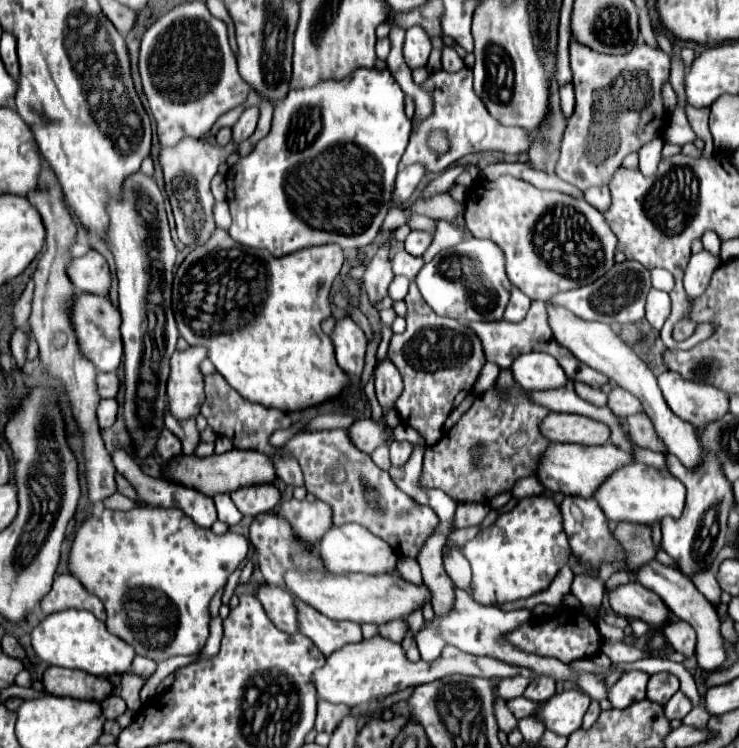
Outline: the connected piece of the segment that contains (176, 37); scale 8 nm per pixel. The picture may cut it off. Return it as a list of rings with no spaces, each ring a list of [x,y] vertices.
[[[183,2],[169,10],[165,16],[161,16],[151,28],[147,28],[139,48],[139,74],[145,96],[149,100],[149,108],[157,122],[161,146],[173,146],[185,134],[201,138],[211,130],[211,126],[221,114],[243,104],[247,94],[251,92],[249,84],[243,84],[237,72],[237,60],[227,40],[225,22],[211,16],[207,6],[201,2]]]

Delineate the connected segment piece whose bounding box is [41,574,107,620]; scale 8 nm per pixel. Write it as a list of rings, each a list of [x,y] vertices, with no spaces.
[[[61,574],[55,578],[51,592],[41,600],[43,614],[69,610],[69,608],[81,608],[93,612],[99,620],[105,620],[105,608],[103,602],[85,590],[85,586],[71,574]]]

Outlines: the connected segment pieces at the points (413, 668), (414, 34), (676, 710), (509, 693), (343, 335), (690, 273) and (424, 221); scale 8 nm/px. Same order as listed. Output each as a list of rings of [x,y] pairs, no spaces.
[[[381,636],[363,640],[361,644],[351,644],[351,648],[341,648],[341,652],[333,652],[329,660],[325,662],[323,668],[313,672],[313,686],[317,690],[317,696],[323,698],[325,702],[331,704],[345,704],[349,708],[355,706],[365,706],[371,700],[385,698],[389,694],[395,694],[399,690],[405,690],[409,686],[419,686],[427,684],[433,680],[439,680],[441,676],[451,676],[451,674],[465,674],[465,676],[481,676],[481,678],[541,678],[533,670],[525,666],[515,666],[497,658],[489,656],[473,656],[467,652],[461,652],[459,648],[445,648],[445,652],[433,660],[433,662],[409,662],[405,658],[405,652],[401,644],[395,644],[391,640],[385,640]]]
[[[411,26],[405,30],[405,44],[403,44],[403,56],[409,68],[419,68],[427,64],[431,52],[431,40],[427,32],[421,26]]]
[[[679,690],[675,696],[671,696],[671,700],[663,706],[663,710],[665,710],[665,718],[667,720],[681,720],[681,718],[685,718],[687,714],[689,714],[689,710],[693,708],[693,704],[691,704],[691,700]]]
[[[501,680],[499,686],[497,686],[497,694],[509,702],[513,698],[519,698],[523,694],[523,690],[527,688],[529,682],[523,682],[523,680]]]
[[[341,318],[335,324],[331,340],[333,340],[337,364],[341,366],[341,370],[345,370],[353,378],[359,378],[363,372],[363,360],[365,360],[365,348],[367,348],[365,332],[351,318]]]
[[[707,250],[693,254],[689,260],[689,266],[685,270],[685,292],[689,296],[701,296],[701,292],[705,292],[705,288],[709,284],[709,276],[717,268],[717,264],[721,264],[721,258]]]
[[[413,215],[408,221],[408,226],[412,230],[424,230],[431,234],[434,234],[436,231],[436,221],[422,215]]]

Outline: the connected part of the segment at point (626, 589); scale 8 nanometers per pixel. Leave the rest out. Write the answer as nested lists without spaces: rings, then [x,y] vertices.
[[[631,580],[613,590],[607,590],[607,596],[609,596],[609,604],[613,612],[619,616],[641,618],[651,628],[657,628],[667,620],[669,610],[665,608],[663,600],[655,592],[641,588],[637,580]]]

